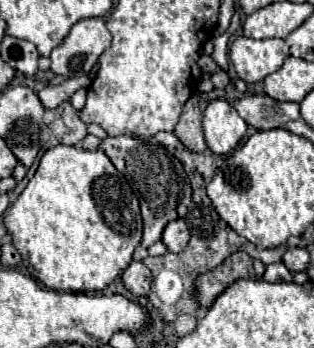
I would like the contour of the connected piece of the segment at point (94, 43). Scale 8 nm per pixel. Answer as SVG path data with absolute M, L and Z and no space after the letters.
M102 17L80 19L66 39L50 53L50 69L62 77L76 77L90 73L102 51L110 47L112 35Z

